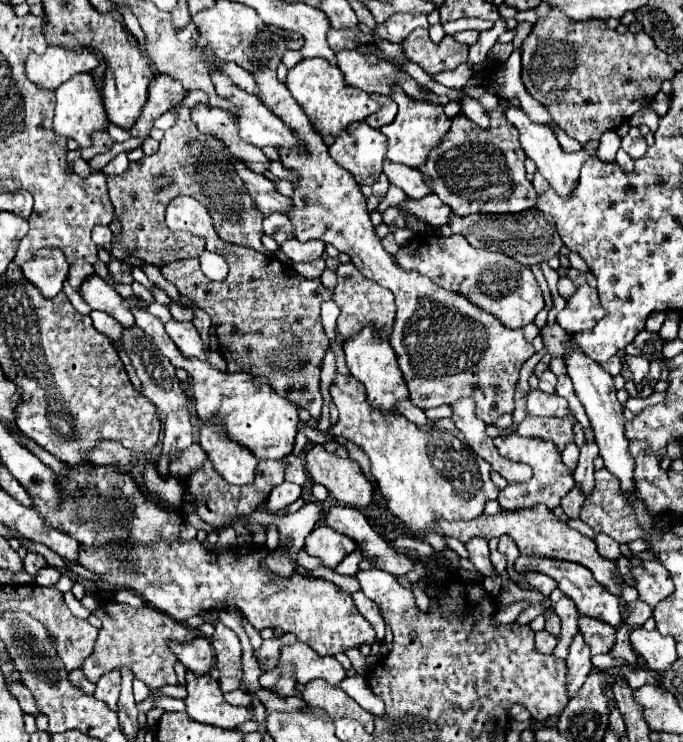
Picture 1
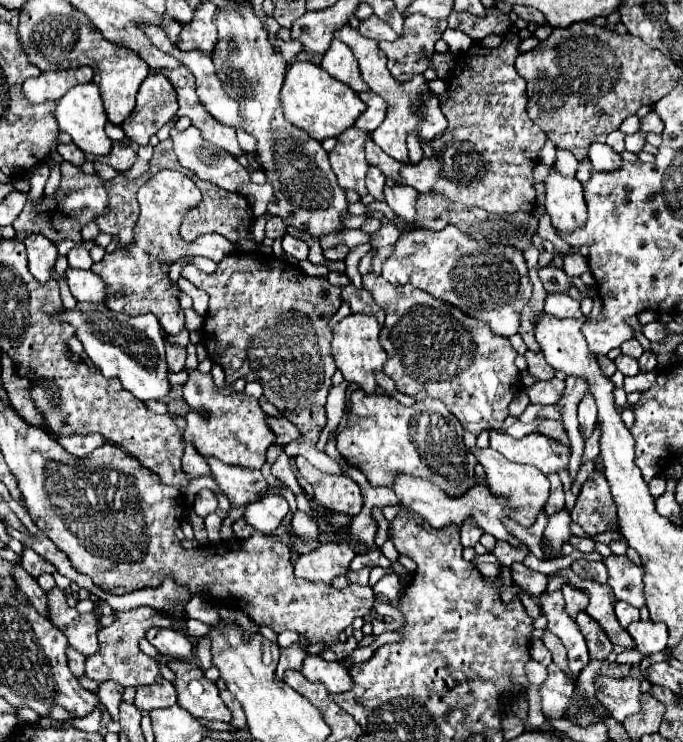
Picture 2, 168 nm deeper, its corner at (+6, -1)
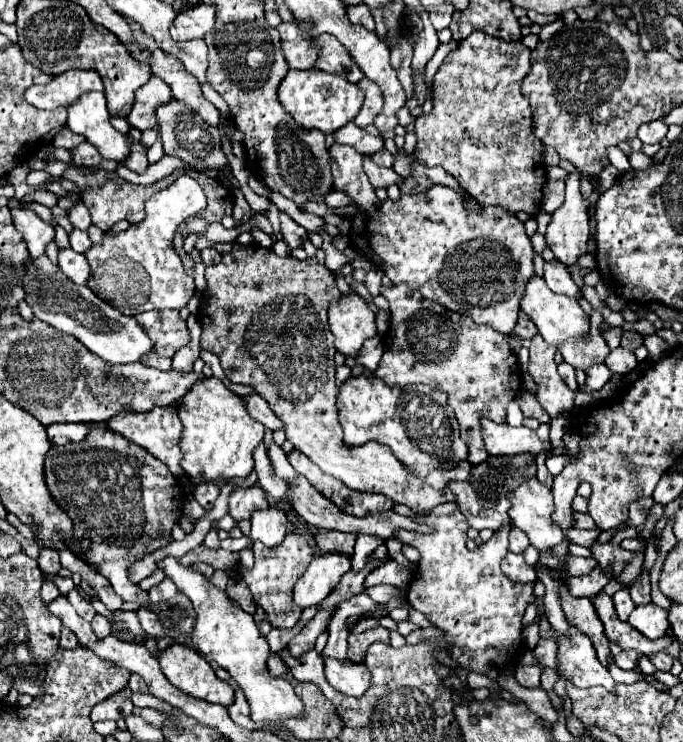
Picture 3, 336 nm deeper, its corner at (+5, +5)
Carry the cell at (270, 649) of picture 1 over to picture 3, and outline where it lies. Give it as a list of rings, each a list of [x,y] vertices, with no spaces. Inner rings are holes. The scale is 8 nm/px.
[[[167,556],[157,566],[193,602],[193,608],[197,612],[197,622],[191,634],[193,646],[207,662],[217,662],[239,684],[239,688],[245,692],[245,698],[251,706],[251,720],[253,722],[275,722],[283,726],[283,722],[289,718],[303,718],[305,716],[303,700],[295,694],[293,686],[287,680],[271,676],[267,670],[267,658],[271,650],[269,650],[267,638],[259,632],[253,616],[241,610],[237,602],[229,600],[225,592],[217,590],[199,572],[193,572],[181,566],[177,558]]]

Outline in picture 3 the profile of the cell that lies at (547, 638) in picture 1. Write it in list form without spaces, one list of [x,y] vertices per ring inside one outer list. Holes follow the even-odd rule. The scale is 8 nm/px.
[[[539,640],[539,644],[535,646],[533,652],[535,652],[539,664],[543,664],[547,668],[557,668],[557,642],[555,640]]]

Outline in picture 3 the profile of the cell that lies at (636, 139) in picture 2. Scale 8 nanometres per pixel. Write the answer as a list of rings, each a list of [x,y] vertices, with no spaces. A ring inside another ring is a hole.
[[[661,120],[647,122],[637,132],[637,136],[643,144],[659,144],[665,138],[665,134],[667,134],[667,126]]]

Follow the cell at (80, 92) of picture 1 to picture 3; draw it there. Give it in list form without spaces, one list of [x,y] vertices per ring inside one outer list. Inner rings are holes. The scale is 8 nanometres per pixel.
[[[85,92],[67,108],[67,128],[75,134],[83,134],[105,160],[121,162],[127,158],[127,136],[119,134],[109,124],[107,100],[103,92]]]

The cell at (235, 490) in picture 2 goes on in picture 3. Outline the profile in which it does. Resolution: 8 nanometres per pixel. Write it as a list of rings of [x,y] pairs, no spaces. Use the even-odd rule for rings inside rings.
[[[253,484],[249,488],[241,488],[241,486],[235,486],[235,490],[231,492],[229,496],[229,514],[235,518],[235,520],[241,520],[241,518],[249,518],[253,510],[259,510],[259,508],[267,508],[269,502],[267,502],[267,496],[265,492]]]

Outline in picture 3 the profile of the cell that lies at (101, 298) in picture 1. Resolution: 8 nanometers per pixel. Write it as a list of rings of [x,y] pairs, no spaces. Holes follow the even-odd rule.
[[[71,248],[59,250],[59,268],[75,284],[87,286],[89,276],[91,276],[91,270],[89,270],[89,262],[87,262],[87,258],[83,254],[73,252]]]

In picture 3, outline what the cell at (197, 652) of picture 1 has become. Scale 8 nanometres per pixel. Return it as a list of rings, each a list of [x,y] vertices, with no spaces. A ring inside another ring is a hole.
[[[139,608],[139,610],[137,610],[137,616],[139,616],[139,622],[141,622],[143,630],[145,630],[149,636],[153,636],[153,638],[163,638],[163,636],[169,634],[169,630],[159,622],[159,618],[157,618],[155,612],[151,612],[151,610],[147,610],[147,608]]]

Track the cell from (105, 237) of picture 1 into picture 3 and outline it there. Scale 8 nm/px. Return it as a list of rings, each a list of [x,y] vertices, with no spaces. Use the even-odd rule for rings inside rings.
[[[75,204],[69,212],[69,218],[73,222],[75,228],[79,230],[87,230],[91,226],[91,216],[89,216],[89,210],[83,206],[83,204]]]

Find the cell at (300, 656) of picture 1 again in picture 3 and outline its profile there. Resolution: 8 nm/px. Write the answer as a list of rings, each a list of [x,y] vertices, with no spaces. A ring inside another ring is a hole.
[[[323,658],[325,662],[325,676],[329,684],[347,694],[347,696],[361,696],[369,684],[371,684],[371,674],[363,664],[355,664],[349,660],[335,660],[335,658]]]

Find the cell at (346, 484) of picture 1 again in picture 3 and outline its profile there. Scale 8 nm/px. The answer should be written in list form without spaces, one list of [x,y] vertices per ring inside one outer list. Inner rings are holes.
[[[293,450],[287,454],[291,466],[303,474],[325,498],[329,498],[339,510],[353,514],[353,516],[363,516],[367,512],[381,512],[381,510],[389,510],[393,508],[393,502],[389,498],[383,498],[381,494],[363,494],[363,492],[355,492],[347,486],[343,486],[343,482],[339,482],[333,476],[327,476],[325,472],[321,472],[303,452]]]

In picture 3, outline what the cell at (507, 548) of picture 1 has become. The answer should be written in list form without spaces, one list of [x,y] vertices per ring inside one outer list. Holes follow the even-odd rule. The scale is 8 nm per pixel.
[[[513,526],[509,532],[509,552],[525,552],[527,546],[529,546],[527,536],[519,528]]]

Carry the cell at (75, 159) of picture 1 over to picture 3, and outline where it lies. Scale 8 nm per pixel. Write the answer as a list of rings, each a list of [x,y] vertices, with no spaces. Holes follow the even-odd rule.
[[[63,128],[55,138],[53,138],[53,146],[55,148],[65,148],[65,150],[73,150],[77,148],[79,144],[83,144],[85,138],[83,136],[77,136],[73,132],[69,132],[67,128]]]

